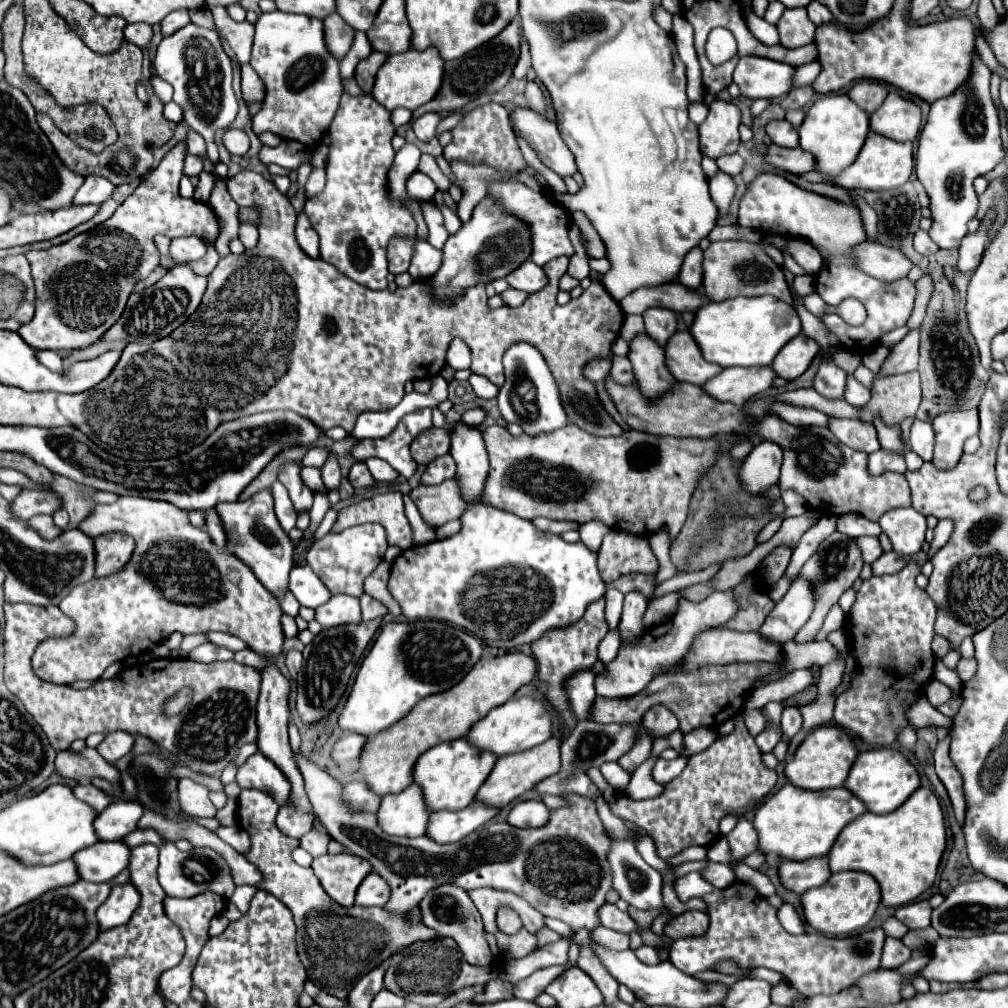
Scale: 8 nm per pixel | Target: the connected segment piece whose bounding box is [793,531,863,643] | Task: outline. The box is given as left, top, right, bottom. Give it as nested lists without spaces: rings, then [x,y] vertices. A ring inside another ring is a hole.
[[[835,531],[833,535],[829,535],[821,545],[819,549],[805,561],[805,565],[801,567],[799,575],[809,579],[809,583],[813,583],[813,591],[817,591],[817,603],[815,603],[815,609],[813,609],[813,615],[809,617],[809,621],[801,627],[801,631],[795,635],[795,643],[809,643],[815,639],[817,631],[821,629],[823,625],[823,619],[827,615],[827,611],[831,609],[833,603],[839,601],[841,593],[845,589],[849,589],[853,585],[853,581],[859,577],[861,573],[861,567],[863,567],[863,559],[861,559],[861,551],[859,547],[855,545],[855,541],[849,537],[849,535],[843,535],[839,531]]]

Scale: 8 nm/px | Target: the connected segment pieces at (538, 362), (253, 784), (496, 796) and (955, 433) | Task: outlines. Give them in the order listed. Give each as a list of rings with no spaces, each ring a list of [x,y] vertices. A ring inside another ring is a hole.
[[[513,343],[503,355],[503,367],[505,367],[505,385],[499,389],[497,401],[499,411],[507,423],[521,425],[527,435],[553,431],[567,423],[567,415],[561,397],[557,393],[557,383],[545,359],[539,355],[537,347],[533,347],[531,343]]]
[[[261,751],[245,761],[235,779],[241,789],[259,789],[267,795],[273,795],[279,807],[289,803],[289,779],[285,779],[281,769],[271,759],[265,759]]]
[[[547,739],[545,743],[523,751],[523,753],[513,753],[499,757],[493,771],[489,773],[489,779],[481,785],[481,791],[477,791],[477,799],[489,807],[505,807],[507,803],[515,801],[519,795],[535,787],[541,779],[555,775],[561,769],[561,759],[559,759],[559,739]]]
[[[977,408],[969,411],[947,411],[933,419],[935,429],[935,457],[933,463],[939,469],[951,469],[963,455],[963,443],[979,431]]]

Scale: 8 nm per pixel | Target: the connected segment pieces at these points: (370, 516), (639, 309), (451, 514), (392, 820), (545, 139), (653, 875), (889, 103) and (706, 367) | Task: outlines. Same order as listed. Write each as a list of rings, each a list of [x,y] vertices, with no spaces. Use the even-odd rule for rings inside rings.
[[[397,491],[373,495],[371,499],[363,499],[359,503],[341,509],[331,533],[339,533],[347,527],[361,525],[361,523],[383,525],[387,531],[389,545],[395,545],[401,551],[415,545],[413,529],[409,527],[409,521],[405,519],[405,511],[403,511],[403,495]]]
[[[663,283],[657,287],[639,287],[621,299],[621,309],[625,313],[641,315],[649,307],[667,307],[671,311],[697,311],[709,299],[697,291],[689,291],[679,283]]]
[[[449,479],[433,487],[419,485],[409,493],[409,497],[431,527],[441,527],[451,519],[459,519],[467,509],[467,503],[459,493],[457,479]]]
[[[409,785],[397,795],[385,795],[377,811],[379,827],[397,837],[421,837],[425,833],[427,819],[429,811],[417,785]]]
[[[519,107],[513,119],[515,129],[527,139],[527,143],[549,169],[553,169],[559,177],[573,177],[577,173],[573,153],[569,151],[567,143],[563,143],[557,123],[539,117],[527,107]]]
[[[613,839],[611,851],[609,851],[609,863],[613,869],[613,887],[619,891],[621,899],[625,899],[631,907],[641,909],[641,911],[665,911],[661,875],[643,861],[643,857],[637,853],[633,841]]]
[[[889,93],[883,105],[869,117],[871,131],[897,141],[915,141],[921,125],[921,109],[903,99],[899,93]]]
[[[677,331],[669,337],[669,343],[665,345],[665,365],[677,381],[691,379],[687,383],[693,385],[703,385],[723,369],[701,357],[701,351],[689,331]]]

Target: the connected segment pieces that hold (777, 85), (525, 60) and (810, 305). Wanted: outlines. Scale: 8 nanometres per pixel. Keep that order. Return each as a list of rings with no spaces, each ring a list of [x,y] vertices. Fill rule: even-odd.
[[[741,57],[733,81],[751,99],[777,99],[793,91],[795,67],[763,57]]]
[[[521,35],[521,55],[519,55],[519,61],[515,65],[515,71],[513,75],[515,77],[525,77],[527,71],[531,67],[531,53],[529,53],[529,45],[527,45],[527,39]]]
[[[817,293],[805,297],[805,299],[803,299],[803,305],[807,307],[807,311],[811,311],[811,313],[817,315],[817,317],[825,315],[825,311],[833,311],[833,307],[825,307],[825,301],[823,301]]]

